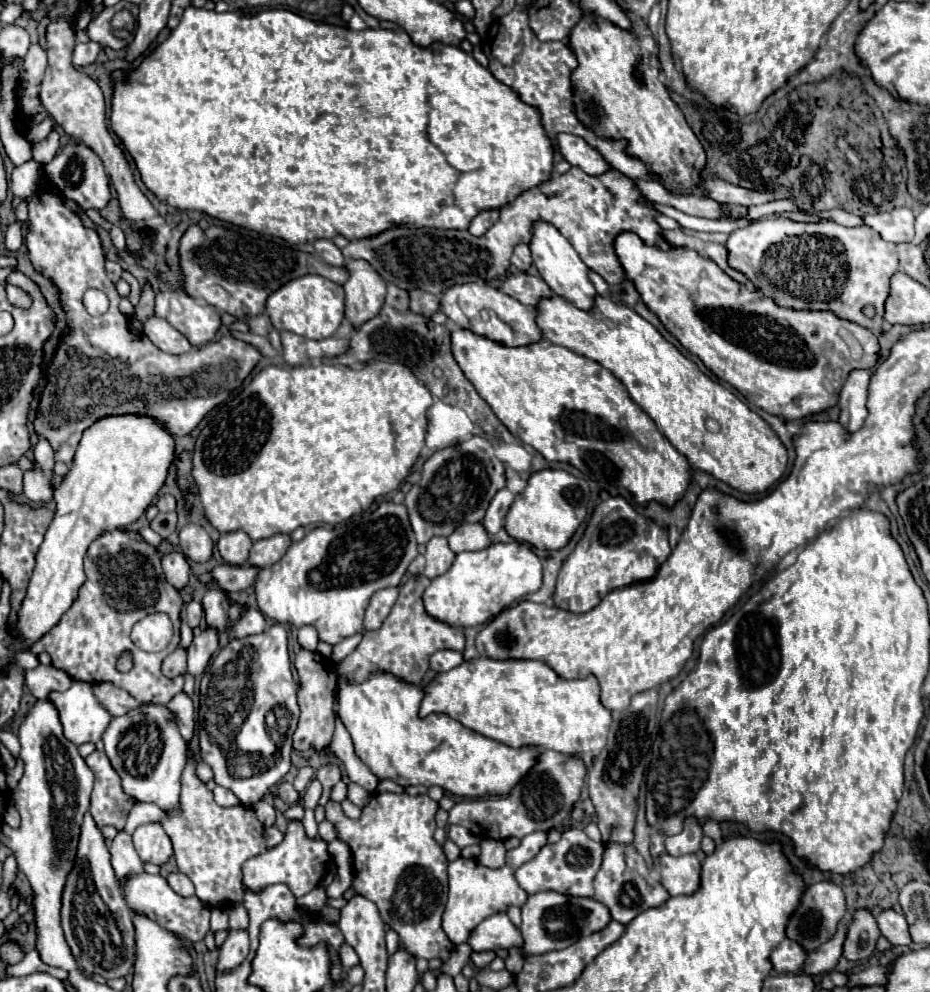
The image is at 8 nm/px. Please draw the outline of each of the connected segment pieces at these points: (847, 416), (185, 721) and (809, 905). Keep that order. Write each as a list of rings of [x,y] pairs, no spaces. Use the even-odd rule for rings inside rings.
[[[852,370],[840,392],[840,422],[846,430],[854,432],[864,424],[866,410],[866,390],[870,382],[870,370]]]
[[[178,692],[166,704],[166,708],[174,714],[174,722],[180,728],[180,734],[184,736],[184,740],[190,740],[192,732],[194,732],[194,706],[192,706],[192,698],[186,692]]]
[[[834,882],[812,884],[806,888],[796,912],[790,916],[790,922],[786,926],[786,936],[802,944],[808,952],[812,952],[836,932],[836,924],[840,922],[840,918],[844,918],[844,914],[846,914],[846,900],[840,886],[836,886]]]

